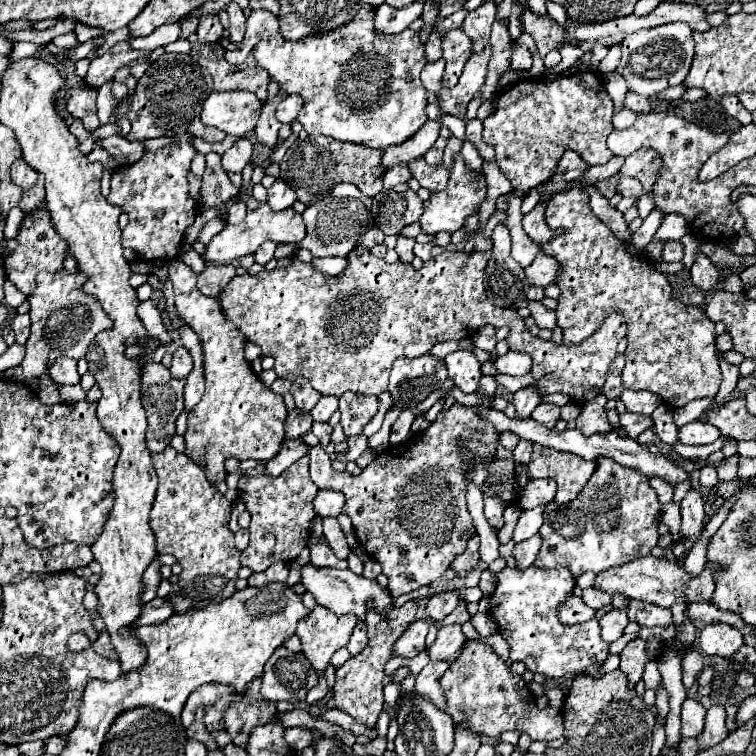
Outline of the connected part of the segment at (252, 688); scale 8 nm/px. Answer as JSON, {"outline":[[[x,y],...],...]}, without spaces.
{"outline":[[[261,678],[251,680],[245,692],[241,694],[241,700],[229,704],[223,712],[223,722],[225,722],[229,736],[233,738],[235,744],[243,748],[247,744],[249,730],[253,730],[253,726],[267,724],[277,712],[275,702],[265,700],[259,688],[261,688]]]}

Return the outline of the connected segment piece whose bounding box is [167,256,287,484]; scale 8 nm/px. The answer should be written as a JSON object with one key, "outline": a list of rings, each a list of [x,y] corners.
{"outline":[[[179,256],[167,264],[169,278],[175,290],[175,306],[181,318],[195,330],[203,346],[203,368],[205,368],[205,394],[201,402],[187,416],[185,438],[185,454],[193,464],[203,468],[207,480],[211,484],[223,482],[225,460],[229,456],[241,460],[257,460],[267,462],[277,456],[283,436],[283,424],[287,418],[287,408],[283,404],[283,396],[271,392],[257,374],[251,370],[245,360],[243,348],[245,338],[233,326],[223,322],[223,314],[215,298],[203,296],[197,288],[197,274],[191,266],[187,266]]]}

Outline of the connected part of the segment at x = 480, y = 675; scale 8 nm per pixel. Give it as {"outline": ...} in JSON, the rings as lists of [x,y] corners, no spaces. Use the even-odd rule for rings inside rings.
{"outline":[[[467,640],[461,654],[449,666],[441,678],[441,688],[447,696],[447,714],[455,724],[467,724],[479,734],[499,736],[505,730],[527,732],[531,740],[555,740],[563,734],[563,718],[558,708],[539,709],[533,706],[535,698],[521,698],[527,684],[521,676],[515,676],[503,658],[481,640]]]}

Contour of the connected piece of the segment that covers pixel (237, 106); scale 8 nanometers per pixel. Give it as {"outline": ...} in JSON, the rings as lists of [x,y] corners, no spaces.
{"outline":[[[211,92],[201,110],[201,120],[231,136],[247,136],[255,130],[263,102],[251,92]]]}

